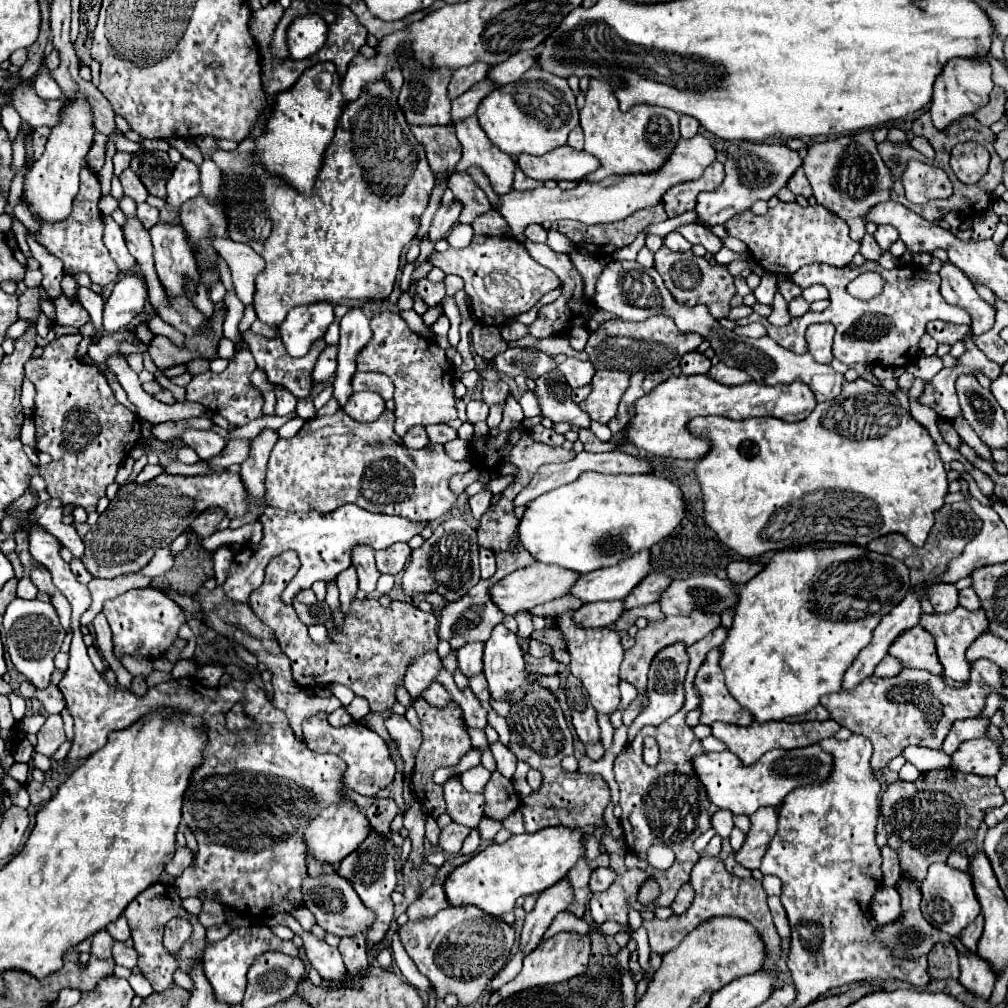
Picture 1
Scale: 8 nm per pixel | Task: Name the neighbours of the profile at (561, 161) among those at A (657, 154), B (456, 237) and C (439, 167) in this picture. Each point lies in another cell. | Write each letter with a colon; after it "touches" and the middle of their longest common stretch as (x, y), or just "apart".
A: touches (595, 157)
B: apart
C: apart

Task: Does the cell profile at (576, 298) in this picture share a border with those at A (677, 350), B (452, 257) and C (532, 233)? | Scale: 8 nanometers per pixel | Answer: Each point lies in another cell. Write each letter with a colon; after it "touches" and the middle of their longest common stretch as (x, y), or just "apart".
A: touches (603, 323)
B: touches (543, 265)
C: touches (536, 242)

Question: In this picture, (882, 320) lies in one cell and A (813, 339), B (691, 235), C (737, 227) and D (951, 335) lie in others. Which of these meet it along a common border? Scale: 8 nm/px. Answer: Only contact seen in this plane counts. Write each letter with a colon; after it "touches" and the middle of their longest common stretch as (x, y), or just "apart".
A: touches (832, 339)
B: apart
C: touches (821, 263)
D: touches (946, 321)

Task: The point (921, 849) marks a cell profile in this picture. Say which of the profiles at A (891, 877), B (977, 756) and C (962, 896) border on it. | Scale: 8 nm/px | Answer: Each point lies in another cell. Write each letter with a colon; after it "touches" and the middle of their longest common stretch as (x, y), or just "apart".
A: touches (898, 856)
B: touches (970, 773)
C: touches (927, 870)

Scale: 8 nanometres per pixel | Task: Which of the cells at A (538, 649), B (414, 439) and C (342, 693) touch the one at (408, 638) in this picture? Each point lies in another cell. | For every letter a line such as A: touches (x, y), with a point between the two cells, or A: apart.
A: apart
B: apart
C: touches (343, 685)

